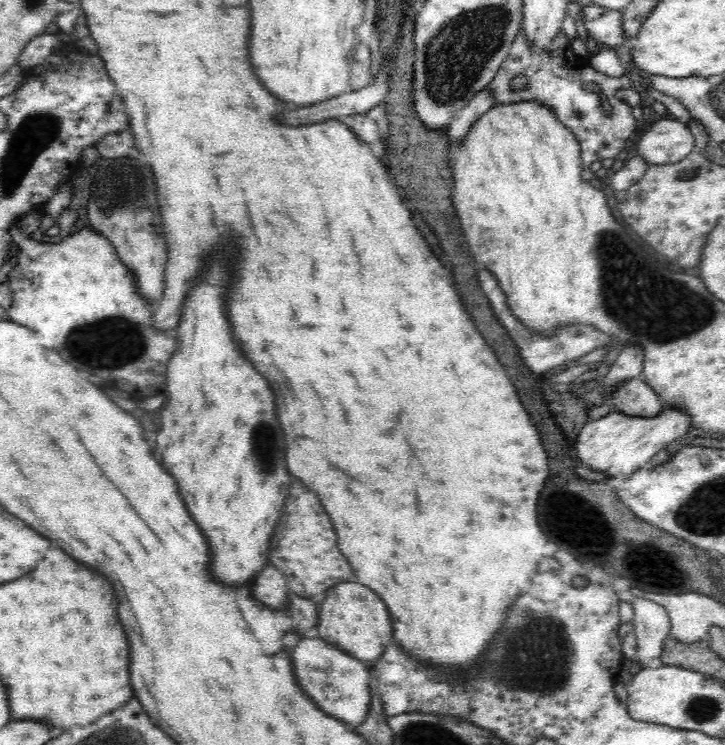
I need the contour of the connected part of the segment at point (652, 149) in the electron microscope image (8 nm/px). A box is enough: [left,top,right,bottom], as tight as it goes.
[638,119,695,166]

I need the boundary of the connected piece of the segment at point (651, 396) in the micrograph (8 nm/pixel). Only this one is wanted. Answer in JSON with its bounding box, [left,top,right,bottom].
[610,377,664,418]

